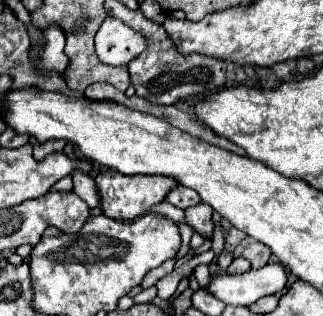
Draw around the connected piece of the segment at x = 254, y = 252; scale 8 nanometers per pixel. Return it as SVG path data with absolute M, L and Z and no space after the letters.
M253 242L243 250L243 258L247 258L253 264L253 268L263 268L269 262L269 256L271 250L261 242Z

